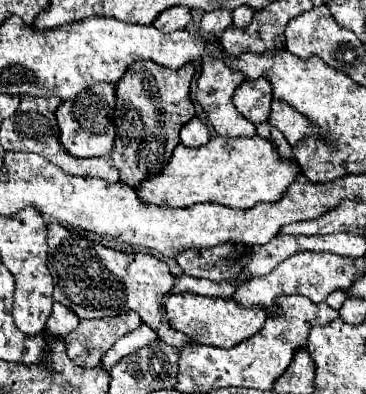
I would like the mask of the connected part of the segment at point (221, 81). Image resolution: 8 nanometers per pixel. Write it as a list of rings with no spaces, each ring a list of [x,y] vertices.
[[[203,54],[203,62],[201,62],[201,76],[199,76],[199,86],[197,86],[197,102],[203,106],[213,130],[219,136],[227,136],[227,138],[239,138],[239,136],[255,136],[255,126],[245,120],[241,114],[237,114],[237,108],[233,106],[233,92],[235,88],[245,80],[245,76],[241,76],[239,70],[231,68],[225,60],[217,58],[217,56],[209,56]]]

